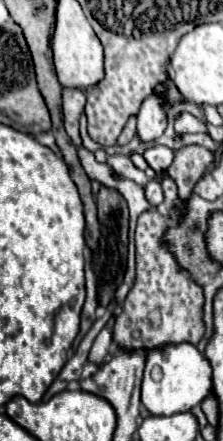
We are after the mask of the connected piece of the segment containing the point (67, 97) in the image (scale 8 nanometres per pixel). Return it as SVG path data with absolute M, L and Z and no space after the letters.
M63 90L63 114L65 114L65 130L69 134L69 138L73 140L73 144L77 148L83 148L81 144L81 136L79 136L79 118L83 114L85 108L85 94L81 90Z

